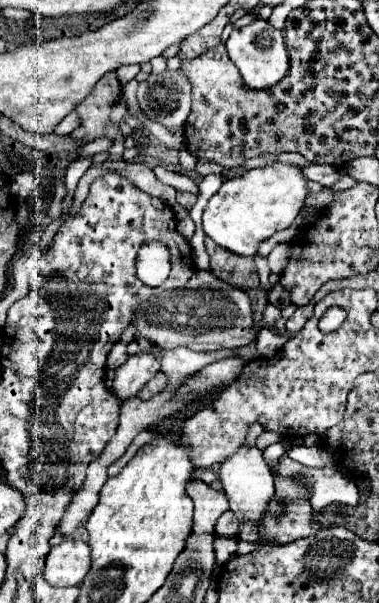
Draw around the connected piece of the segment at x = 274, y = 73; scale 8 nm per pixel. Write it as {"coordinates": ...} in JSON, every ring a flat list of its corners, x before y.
{"coordinates":[[256,20,248,26,234,28,230,38,226,40,226,48,228,48,230,60,240,70,244,84,248,88,254,88,254,90,270,88,270,86,278,84,286,76,286,72,290,70,290,60,288,60,286,44,284,44,284,36,268,20]]}

